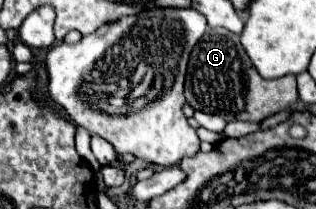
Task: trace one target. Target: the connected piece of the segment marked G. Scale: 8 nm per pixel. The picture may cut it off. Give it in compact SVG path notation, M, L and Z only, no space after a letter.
M207 29L191 51L185 79L185 99L193 109L223 115L225 121L259 123L265 117L297 103L299 93L295 87L295 75L285 75L271 81L263 79L255 71L249 55L243 51L239 35L227 29Z

